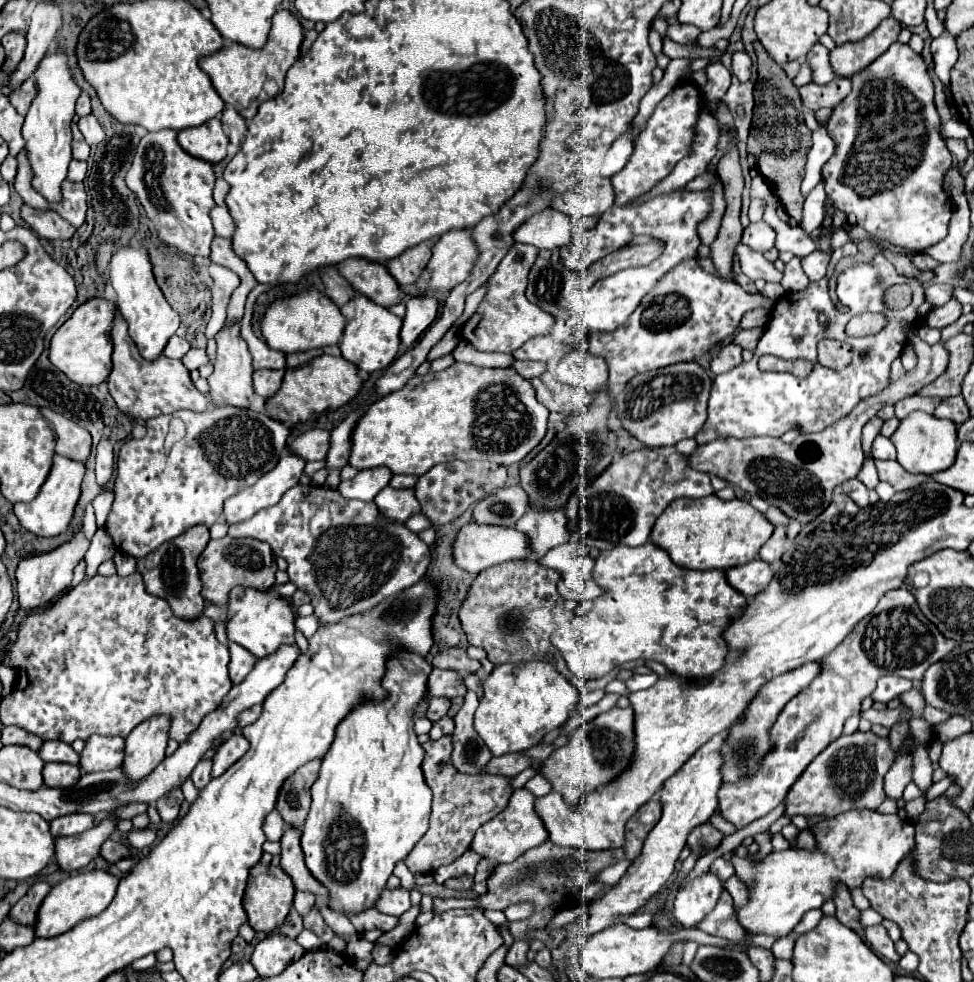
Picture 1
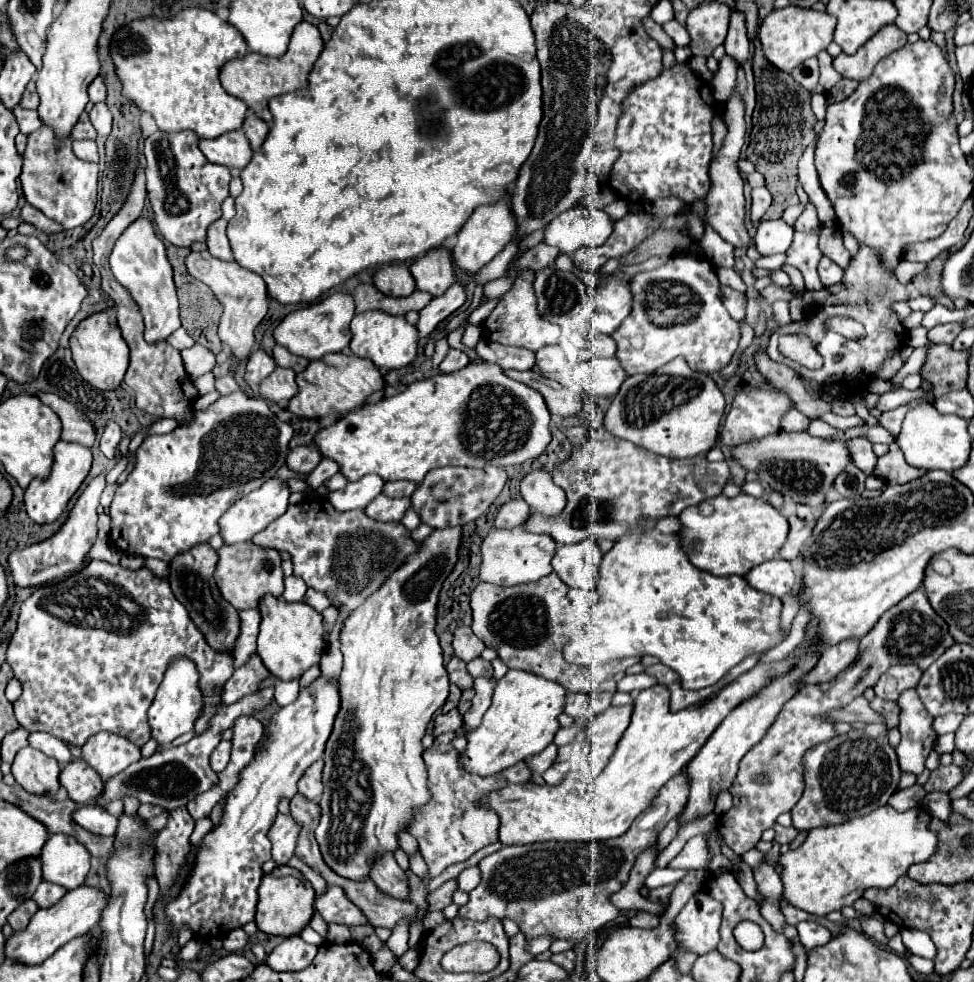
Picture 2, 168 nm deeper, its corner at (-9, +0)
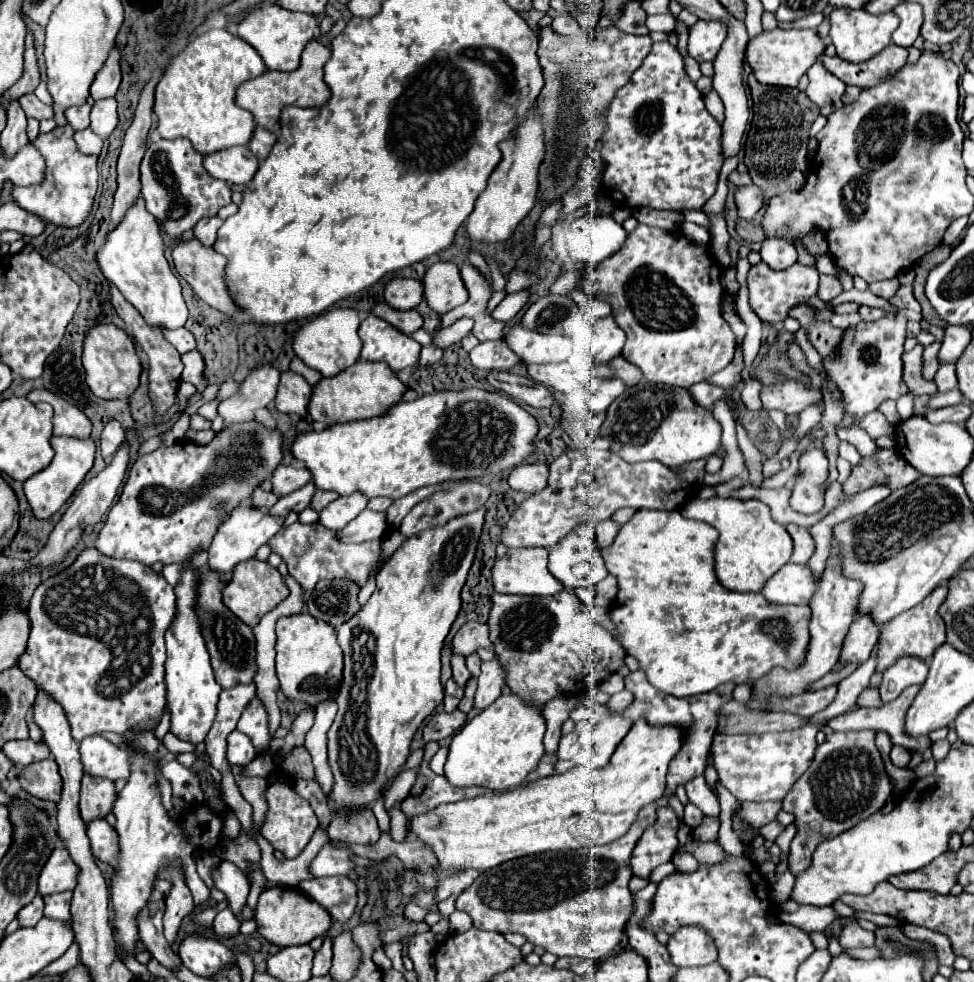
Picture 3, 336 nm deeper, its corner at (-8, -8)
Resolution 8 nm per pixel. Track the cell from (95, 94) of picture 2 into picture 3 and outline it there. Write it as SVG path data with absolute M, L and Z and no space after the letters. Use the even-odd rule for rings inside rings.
M114 49L110 51L110 59L104 63L102 71L98 71L92 87L90 87L90 95L94 101L98 99L110 99L116 95L118 85L120 85L120 53Z

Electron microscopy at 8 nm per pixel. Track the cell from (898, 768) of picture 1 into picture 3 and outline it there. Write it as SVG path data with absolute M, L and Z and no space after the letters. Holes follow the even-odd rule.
M908 687L906 691L902 691L898 699L882 705L880 709L860 707L858 711L854 711L854 715L834 717L830 721L830 727L834 731L862 731L862 729L886 731L892 737L894 745L902 745L910 753L924 753L926 749L932 747L932 741L928 737L912 737L904 731L906 711L910 709L918 689L920 687Z

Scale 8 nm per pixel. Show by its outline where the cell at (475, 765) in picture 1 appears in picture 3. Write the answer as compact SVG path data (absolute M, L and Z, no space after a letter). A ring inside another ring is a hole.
M498 659L484 661L482 673L478 677L478 691L476 691L476 699L474 699L474 709L484 711L490 703L494 703L502 693L502 685L504 685L504 671L502 671Z

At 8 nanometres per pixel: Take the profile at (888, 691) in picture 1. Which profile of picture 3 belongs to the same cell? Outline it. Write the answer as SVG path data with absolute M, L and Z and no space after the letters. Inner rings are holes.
M900 659L896 667L884 671L884 679L880 685L880 699L884 703L894 701L904 689L912 685L922 685L928 675L928 665L920 659Z

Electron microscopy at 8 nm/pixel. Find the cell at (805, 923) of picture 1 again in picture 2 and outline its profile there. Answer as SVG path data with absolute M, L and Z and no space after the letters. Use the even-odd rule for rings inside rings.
M803 921L797 925L797 931L799 931L799 941L803 943L805 947L805 953L809 955L813 949L817 947L823 947L831 941L831 933L827 927L819 925L819 923L813 923L813 921Z

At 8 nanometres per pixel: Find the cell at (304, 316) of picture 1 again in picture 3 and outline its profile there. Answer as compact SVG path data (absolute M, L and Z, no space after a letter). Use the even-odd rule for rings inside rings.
M346 307L330 309L298 329L292 341L292 349L296 357L300 357L308 367L320 371L324 377L332 377L344 371L346 367L350 367L358 359L362 347L362 341L356 333L358 325L360 325L360 315L356 309L346 309Z

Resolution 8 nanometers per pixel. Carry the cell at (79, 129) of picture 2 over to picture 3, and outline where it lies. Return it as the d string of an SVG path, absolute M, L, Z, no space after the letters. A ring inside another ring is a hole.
M84 103L82 107L70 107L66 111L66 119L72 125L74 131L80 131L84 127L88 127L88 115L90 115L90 105Z

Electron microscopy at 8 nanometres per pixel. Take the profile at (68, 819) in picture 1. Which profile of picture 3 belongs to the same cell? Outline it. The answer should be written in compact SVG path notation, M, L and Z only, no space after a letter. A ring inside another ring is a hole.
M94 819L86 823L86 833L94 857L106 863L114 863L114 855L118 853L118 837L114 827L108 825L106 819Z

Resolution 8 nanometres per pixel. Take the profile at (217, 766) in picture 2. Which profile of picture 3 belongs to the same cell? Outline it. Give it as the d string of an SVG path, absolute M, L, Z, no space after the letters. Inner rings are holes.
M232 731L228 735L228 751L226 751L226 759L230 765L248 765L254 759L254 747L250 743L250 739L246 739L246 735L242 735L240 731Z

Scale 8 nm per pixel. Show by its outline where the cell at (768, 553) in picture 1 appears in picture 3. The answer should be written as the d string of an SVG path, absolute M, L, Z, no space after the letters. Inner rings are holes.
M790 523L786 529L788 529L788 533L794 541L794 553L792 553L790 561L804 565L810 559L810 555L814 553L814 541L812 541L808 529L804 529L804 527L798 527L798 525Z

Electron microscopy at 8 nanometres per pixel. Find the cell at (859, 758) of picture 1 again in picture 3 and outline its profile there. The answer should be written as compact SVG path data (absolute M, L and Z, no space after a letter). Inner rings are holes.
M874 731L830 733L822 745L816 747L810 769L794 783L782 801L788 813L794 813L796 837L790 845L790 871L802 873L812 859L814 849L846 829L854 827L872 813L878 813L894 793L894 781L888 777L884 759L874 745Z

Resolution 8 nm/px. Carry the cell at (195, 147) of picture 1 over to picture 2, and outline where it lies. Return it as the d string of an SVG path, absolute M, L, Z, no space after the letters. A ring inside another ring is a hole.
M241 129L215 139L201 139L199 149L211 163L225 165L229 169L231 167L243 169L253 155L253 149Z

